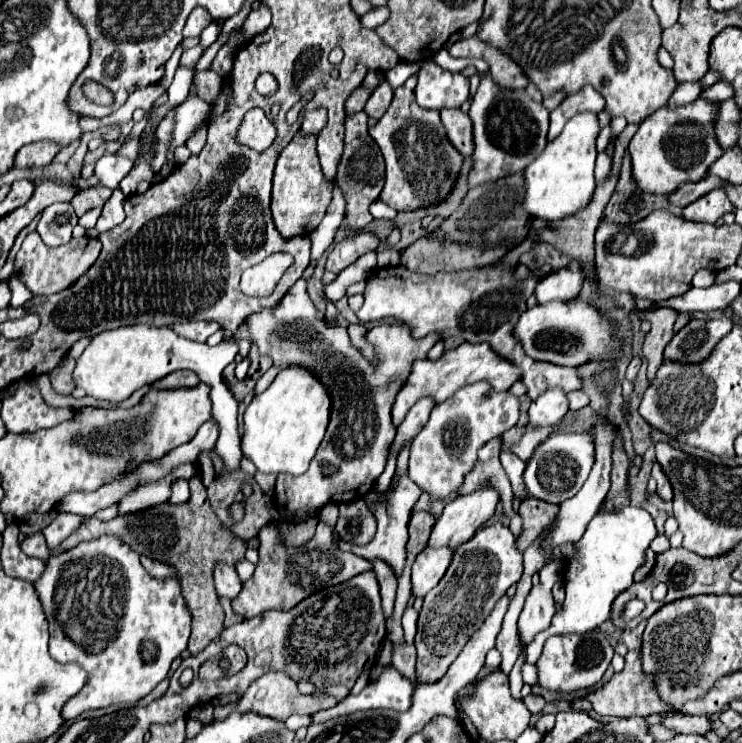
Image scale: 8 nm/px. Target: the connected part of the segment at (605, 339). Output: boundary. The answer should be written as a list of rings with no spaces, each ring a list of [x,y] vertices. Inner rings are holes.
[[[548,302],[548,304],[536,304],[534,308],[528,308],[520,320],[514,326],[514,336],[522,342],[524,352],[534,358],[534,360],[546,360],[552,364],[560,364],[560,366],[580,366],[590,358],[598,358],[598,360],[616,360],[616,352],[620,342],[616,338],[612,338],[612,326],[608,324],[608,320],[604,320],[592,306],[588,306],[586,302]]]

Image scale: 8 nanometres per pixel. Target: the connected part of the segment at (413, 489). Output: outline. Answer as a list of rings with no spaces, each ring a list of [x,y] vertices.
[[[402,474],[400,476],[400,480],[398,480],[398,484],[396,484],[396,488],[388,494],[388,498],[386,498],[386,502],[384,504],[376,504],[376,506],[372,506],[372,504],[368,504],[370,506],[370,510],[374,512],[374,516],[376,516],[376,522],[378,522],[378,532],[376,532],[376,536],[372,538],[372,542],[370,544],[366,544],[366,546],[358,546],[358,544],[348,544],[348,542],[344,542],[344,540],[340,540],[340,536],[338,536],[338,532],[334,530],[334,524],[336,524],[336,514],[338,514],[338,504],[328,504],[328,506],[324,506],[322,510],[320,510],[320,514],[324,514],[324,520],[332,526],[332,540],[334,540],[334,544],[338,546],[338,550],[340,552],[352,552],[352,554],[356,554],[356,556],[362,556],[362,558],[366,558],[366,560],[384,560],[394,572],[396,572],[396,578],[400,578],[402,576],[402,570],[404,570],[404,564],[406,564],[406,542],[408,542],[408,530],[406,530],[406,524],[408,524],[408,520],[410,520],[410,512],[412,512],[412,506],[414,506],[414,502],[418,500],[418,496],[422,494],[422,490],[406,476],[406,474]]]

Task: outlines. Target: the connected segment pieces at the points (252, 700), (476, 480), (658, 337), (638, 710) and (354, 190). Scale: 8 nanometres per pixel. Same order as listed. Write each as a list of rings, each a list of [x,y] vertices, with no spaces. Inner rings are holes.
[[[270,672],[270,674],[264,674],[262,678],[258,678],[258,680],[246,690],[246,694],[244,694],[240,700],[228,702],[228,704],[224,704],[224,706],[216,706],[216,708],[214,708],[214,720],[224,720],[224,716],[228,716],[228,714],[232,714],[232,712],[256,712],[256,714],[262,714],[262,716],[272,716],[272,718],[278,718],[278,720],[286,720],[288,716],[294,713],[310,715],[321,710],[332,708],[339,702],[340,701],[332,695],[326,695],[322,698],[302,695],[298,691],[297,684],[294,684],[284,672]]]
[[[498,436],[496,440],[490,440],[488,444],[484,444],[484,448],[480,448],[478,452],[478,462],[474,466],[474,470],[464,478],[464,486],[460,488],[460,494],[468,494],[474,490],[480,490],[484,486],[494,486],[502,498],[504,504],[504,516],[510,517],[511,524],[515,525],[512,530],[515,539],[522,532],[522,520],[512,508],[512,488],[508,478],[504,476],[504,470],[500,466],[498,454],[502,450],[502,436]]]
[[[654,308],[652,312],[642,314],[642,318],[652,322],[652,330],[646,334],[644,340],[644,358],[648,360],[648,380],[652,380],[652,376],[656,376],[660,364],[664,362],[662,352],[668,346],[668,342],[672,340],[674,332],[674,322],[676,322],[678,312],[674,308]]]
[[[628,652],[626,654],[626,664],[622,672],[616,672],[602,688],[590,692],[586,696],[592,702],[592,708],[602,714],[602,716],[620,716],[620,718],[630,718],[630,716],[648,716],[648,714],[658,714],[670,710],[656,694],[652,678],[642,674],[640,668],[640,654],[638,652]]]
[[[364,112],[346,116],[346,134],[344,134],[344,152],[336,170],[336,184],[344,190],[346,198],[346,218],[354,230],[362,230],[372,222],[368,204],[376,200],[384,186],[384,158],[378,144],[368,134],[368,116]]]

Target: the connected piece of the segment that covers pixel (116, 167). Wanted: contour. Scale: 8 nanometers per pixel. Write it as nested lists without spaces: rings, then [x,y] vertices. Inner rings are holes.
[[[102,156],[98,162],[96,162],[96,168],[94,168],[94,176],[98,178],[98,184],[102,186],[108,186],[108,188],[118,188],[120,180],[130,172],[132,168],[132,162],[128,158],[122,158],[122,156]]]

